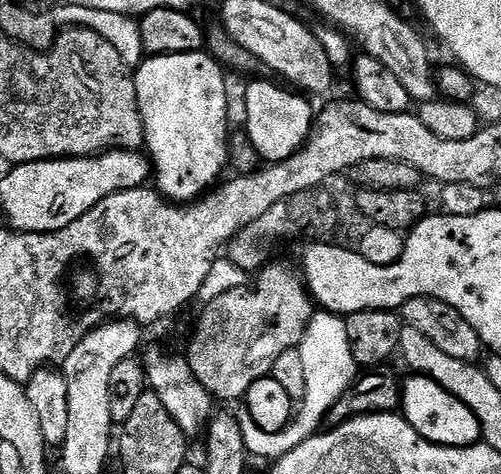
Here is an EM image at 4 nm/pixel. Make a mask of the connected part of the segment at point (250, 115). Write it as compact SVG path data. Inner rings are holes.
M259 79L247 87L247 136L257 145L257 153L268 164L279 163L285 157L297 153L311 136L316 112L306 103L302 94L280 85ZM283 86L283 87L278 87ZM295 94L295 95L294 95ZM303 98L303 99L302 99Z

